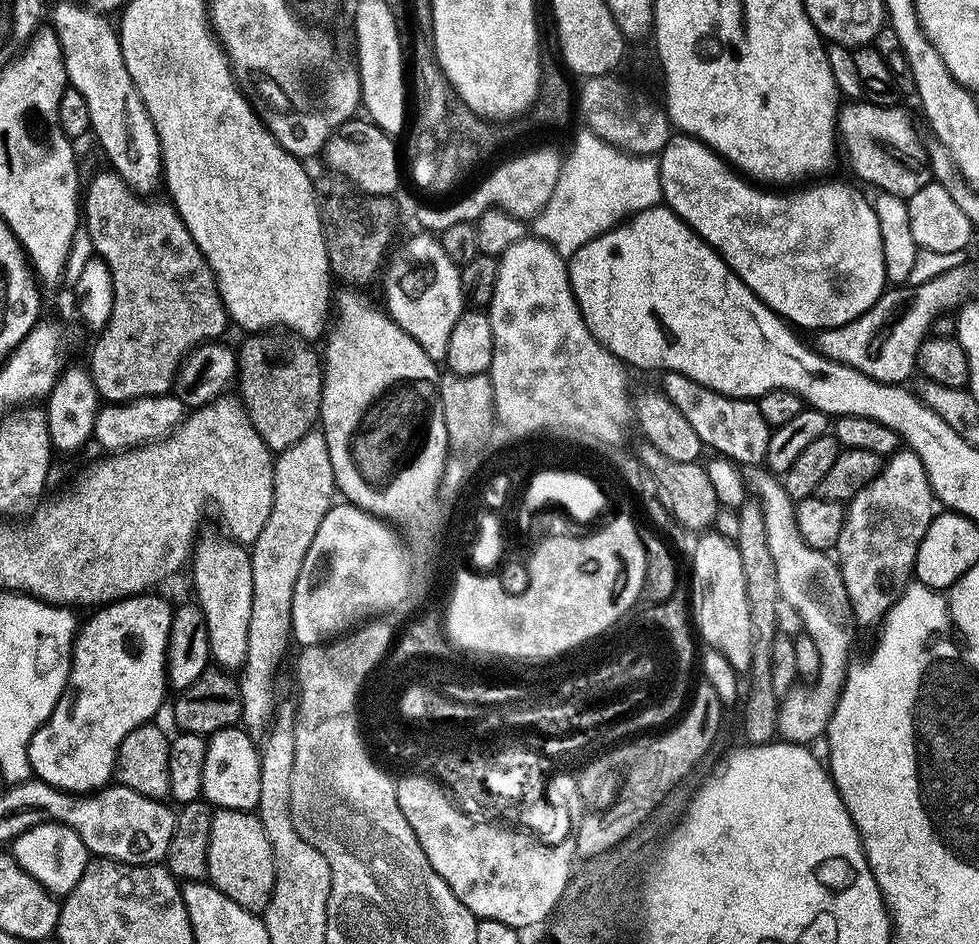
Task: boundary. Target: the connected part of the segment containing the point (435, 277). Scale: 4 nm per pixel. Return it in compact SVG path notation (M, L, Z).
M432 234L412 236L387 261L384 278L384 300L386 311L392 321L426 354L431 360L444 362L450 350L450 330L454 330L454 322L466 310L464 291L460 285L460 268L442 250L439 239Z

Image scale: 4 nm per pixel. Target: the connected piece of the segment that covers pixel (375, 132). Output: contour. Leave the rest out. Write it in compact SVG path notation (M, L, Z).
M353 118L332 133L322 149L322 156L328 159L333 173L343 176L349 184L355 184L361 192L368 196L392 196L400 184L400 172L402 176L402 164L396 161L396 148L392 142L393 137L370 119Z

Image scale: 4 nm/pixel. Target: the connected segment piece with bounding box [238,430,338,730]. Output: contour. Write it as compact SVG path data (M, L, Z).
M313 430L302 438L298 438L294 446L290 446L275 457L272 469L274 470L274 502L270 506L270 518L266 518L266 526L262 526L262 534L258 534L256 541L250 545L254 570L254 602L250 605L250 630L246 633L244 667L238 672L240 715L243 727L248 730L260 727L263 729L273 719L272 707L276 704L276 671L280 668L280 659L283 658L288 644L290 645L292 635L294 582L298 582L298 570L302 570L306 550L310 550L310 542L314 542L314 534L318 534L318 526L322 526L322 518L326 518L326 514L338 496L334 466L330 466L330 450L326 446L323 431Z

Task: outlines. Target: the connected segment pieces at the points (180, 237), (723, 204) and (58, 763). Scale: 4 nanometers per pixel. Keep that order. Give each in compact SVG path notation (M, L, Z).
M115 171L100 172L92 181L87 181L86 191L82 196L82 216L86 221L86 231L92 237L92 251L99 259L106 262L110 270L110 278L114 286L114 310L110 314L108 324L105 328L99 329L96 345L92 348L92 364L90 363L90 375L96 387L97 397L101 401L109 404L124 404L128 400L137 400L147 396L166 396L173 391L176 383L176 373L180 371L180 365L189 352L194 351L200 344L216 342L227 328L230 328L230 317L226 306L220 297L220 291L216 285L216 276L212 272L212 267L206 262L202 250L194 242L190 230L185 226L184 219L176 211L176 205L164 200L147 200L144 196L136 193L137 189L133 185L125 182L121 176L117 176Z
M672 134L658 155L658 163L660 166L660 194L663 203L671 208L676 215L681 216L732 267L734 274L738 274L738 278L743 284L767 308L783 316L789 324L797 329L814 328L813 330L821 330L850 323L874 307L880 296L886 291L888 275L882 254L882 234L878 230L878 218L875 210L872 209L872 200L869 197L864 197L858 189L851 188L850 185L843 184L840 180L824 178L819 182L809 183L807 186L793 187L791 190L769 190L767 187L757 186L751 179L745 178L723 156L719 156L717 152L712 151L708 145L703 144L696 137L687 134Z
M137 594L113 600L97 607L88 621L79 625L72 642L72 669L68 671L68 688L72 704L61 702L54 706L50 718L33 734L28 743L32 776L50 786L73 794L91 794L109 787L116 771L116 751L122 738L138 726L149 723L164 704L168 635L174 611L156 594Z

